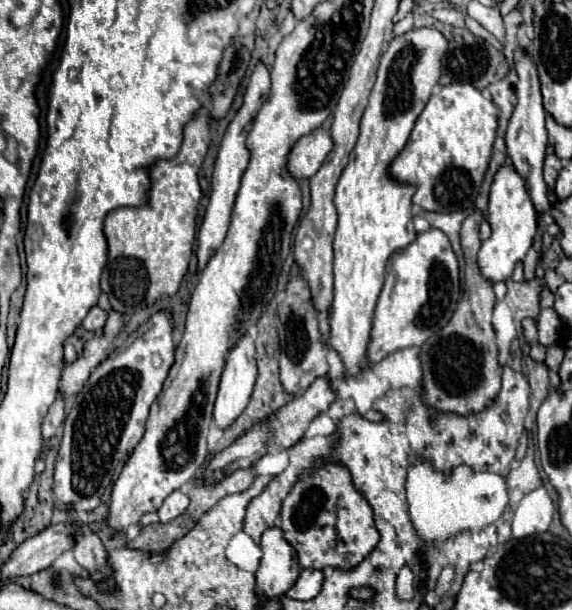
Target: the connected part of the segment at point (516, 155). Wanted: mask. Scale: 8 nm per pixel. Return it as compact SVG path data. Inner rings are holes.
M523 51L521 59L515 63L515 71L519 75L517 81L517 105L513 111L513 117L507 127L507 153L517 171L521 171L529 195L533 199L533 205L537 211L547 211L549 209L549 199L547 199L547 185L543 181L543 159L545 159L545 149L547 149L547 131L545 131L545 109L541 103L541 91L539 91L539 75L533 57Z

